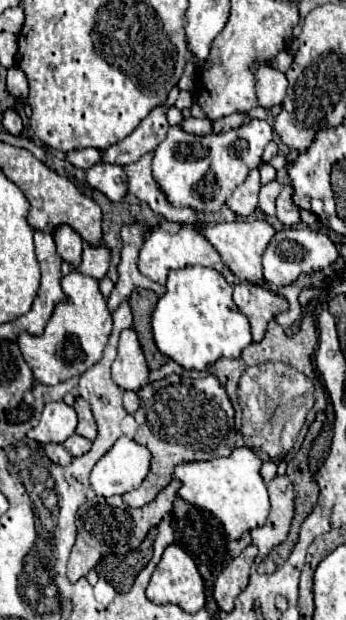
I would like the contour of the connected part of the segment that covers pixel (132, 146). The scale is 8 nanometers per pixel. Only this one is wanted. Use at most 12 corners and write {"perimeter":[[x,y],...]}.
{"perimeter":[[156,107],[102,163],[126,165],[166,137],[166,107]]}

